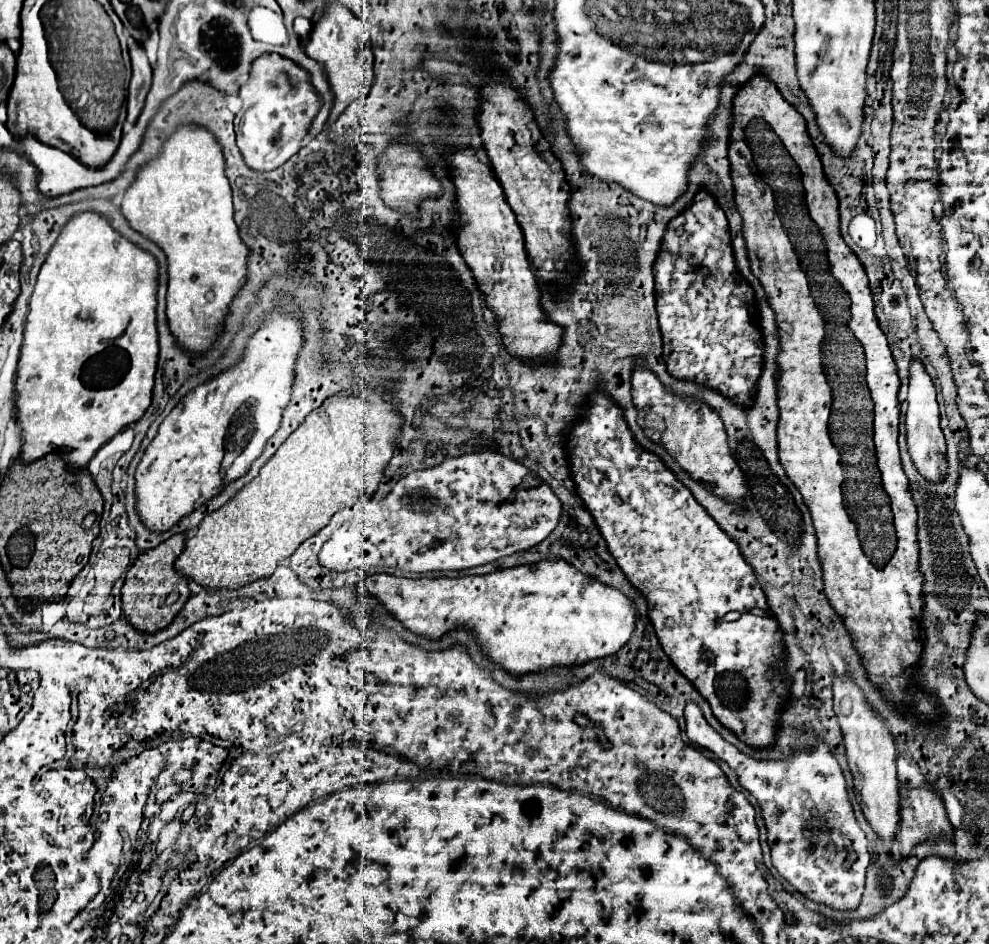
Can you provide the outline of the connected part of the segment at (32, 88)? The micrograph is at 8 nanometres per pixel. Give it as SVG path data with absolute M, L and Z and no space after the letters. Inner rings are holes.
M24 21L24 27L22 27L20 53L16 59L16 79L14 79L14 87L10 91L10 99L6 105L8 107L8 125L6 125L8 131L16 139L32 135L50 147L60 147L60 151L62 151L62 143L66 143L70 147L68 155L72 155L74 159L80 159L80 163L84 163L86 167L90 169L104 167L104 163L112 159L112 155L116 153L120 145L122 127L116 125L110 135L96 135L88 131L80 123L80 119L76 119L76 113L68 107L68 103L64 101L58 89L56 71L52 69L50 59L48 59L48 43L46 43L42 25L36 25L34 21L32 25L28 23L30 21Z

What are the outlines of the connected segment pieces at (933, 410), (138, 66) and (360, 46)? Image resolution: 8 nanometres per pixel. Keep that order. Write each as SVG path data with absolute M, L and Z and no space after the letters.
M912 361L910 365L910 389L908 389L908 413L906 413L906 431L908 431L908 451L918 473L930 481L940 483L944 475L948 475L948 459L946 459L946 441L940 429L938 417L938 401L934 385L920 361Z
M136 45L130 51L130 59L132 59L132 81L128 87L126 107L128 107L128 121L134 125L136 119L140 117L140 111L144 109L144 101L152 85L152 67L140 45Z
M332 1L330 7L326 7L324 15L320 17L318 23L314 23L312 33L308 43L304 45L304 51L310 59L318 61L322 69L326 71L326 79L332 87L334 93L334 105L332 105L332 115L328 117L326 125L332 125L342 111L362 95L364 85L372 85L374 81L374 55L370 47L370 37L368 37L368 27L364 21L354 17L346 7L342 7L338 1Z

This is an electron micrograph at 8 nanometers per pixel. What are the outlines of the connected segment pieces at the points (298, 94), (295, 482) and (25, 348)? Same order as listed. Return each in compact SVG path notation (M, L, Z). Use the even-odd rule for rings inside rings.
M274 53L254 61L250 79L240 87L238 97L242 99L242 111L234 119L236 143L246 165L258 173L282 167L300 151L312 119L320 109L320 99L310 85L308 73L290 59Z
M350 393L348 397L330 397L280 445L276 455L260 469L260 475L252 483L222 509L204 517L196 535L186 541L184 551L176 559L176 571L206 589L236 589L262 577L270 577L276 571L276 563L286 561L298 545L326 527L332 515L352 507L362 497L368 499L374 495L384 475L384 467L392 457L400 423L402 419L396 415L396 407L382 397L356 397L356 393Z
M98 213L72 217L40 269L30 297L16 371L16 419L22 429L22 461L30 463L56 449L66 449L70 469L86 467L96 451L116 433L134 425L152 403L158 359L156 335L156 259L116 235Z

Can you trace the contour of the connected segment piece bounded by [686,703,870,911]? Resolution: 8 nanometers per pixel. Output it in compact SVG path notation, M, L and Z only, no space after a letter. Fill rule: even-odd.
M688 703L686 707L686 735L690 743L700 745L726 761L736 771L740 785L756 797L768 829L768 845L776 871L810 901L838 911L856 909L864 893L864 875L870 853L866 835L858 827L848 801L842 769L830 749L818 745L808 753L808 749L802 747L794 757L784 761L756 761L724 741L706 723L696 703Z

